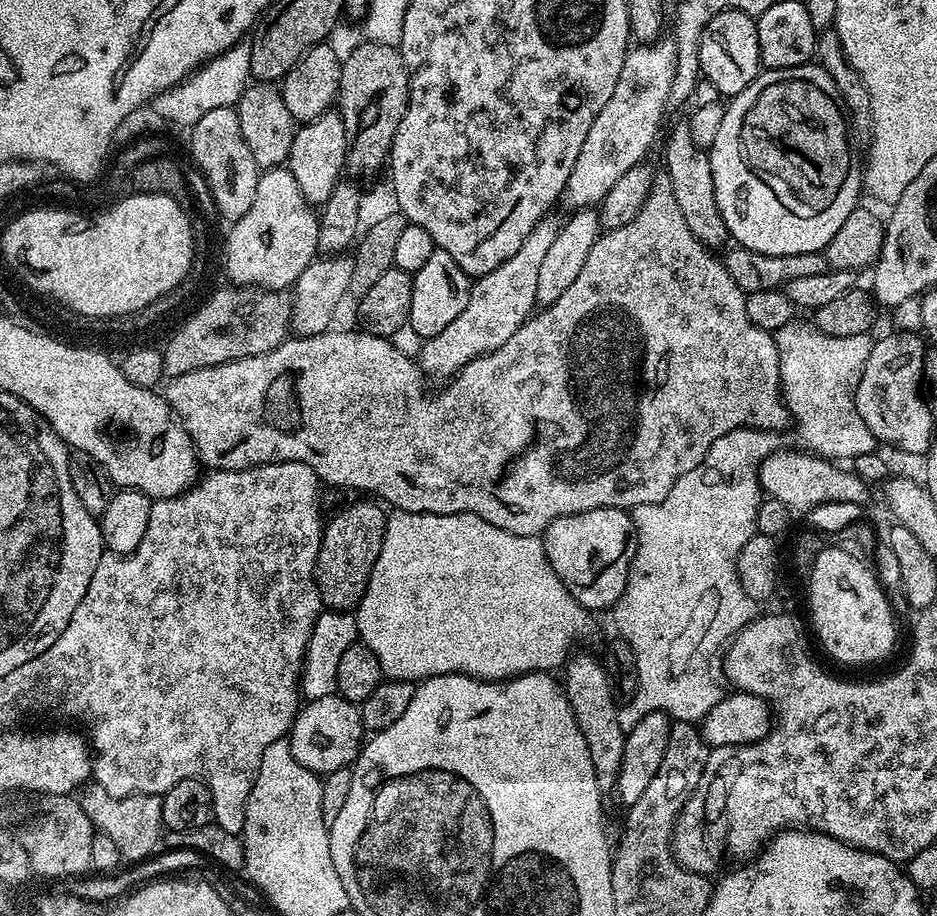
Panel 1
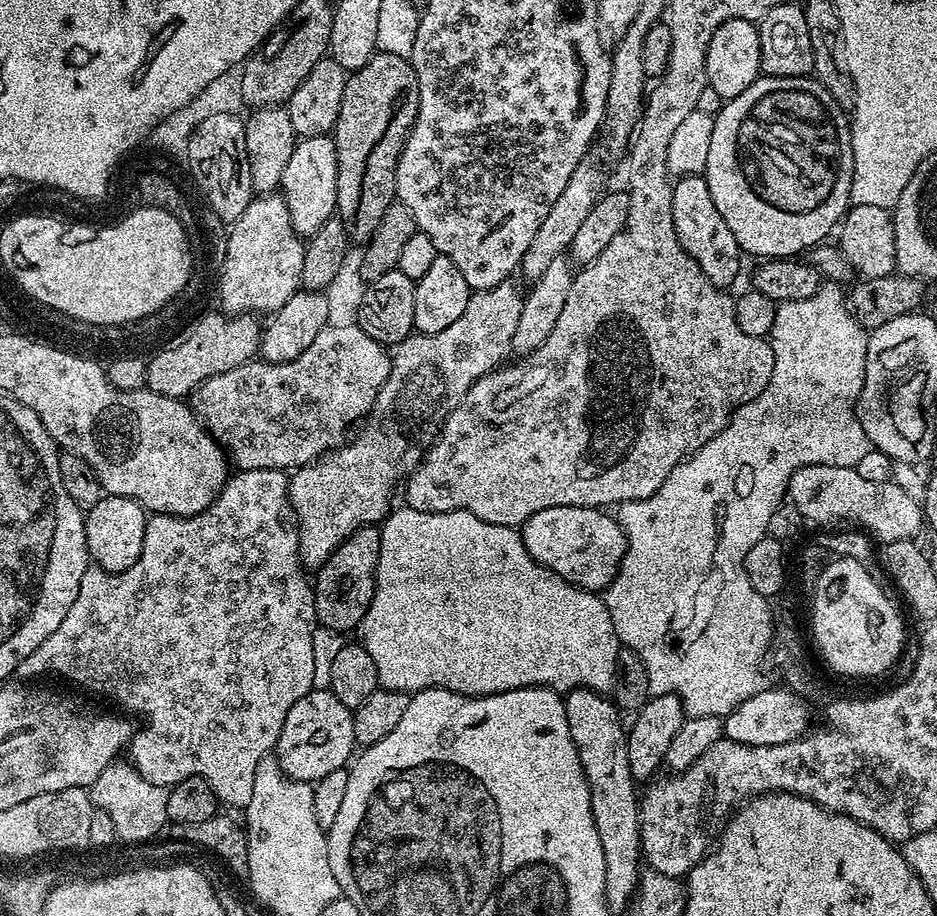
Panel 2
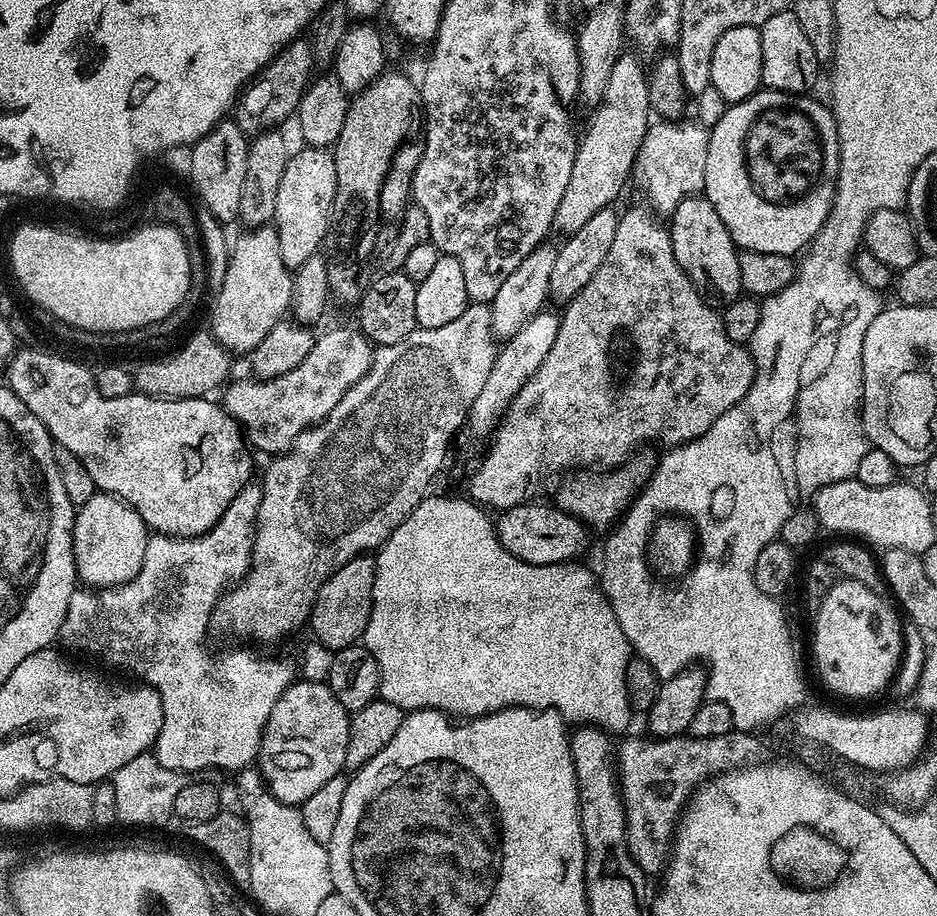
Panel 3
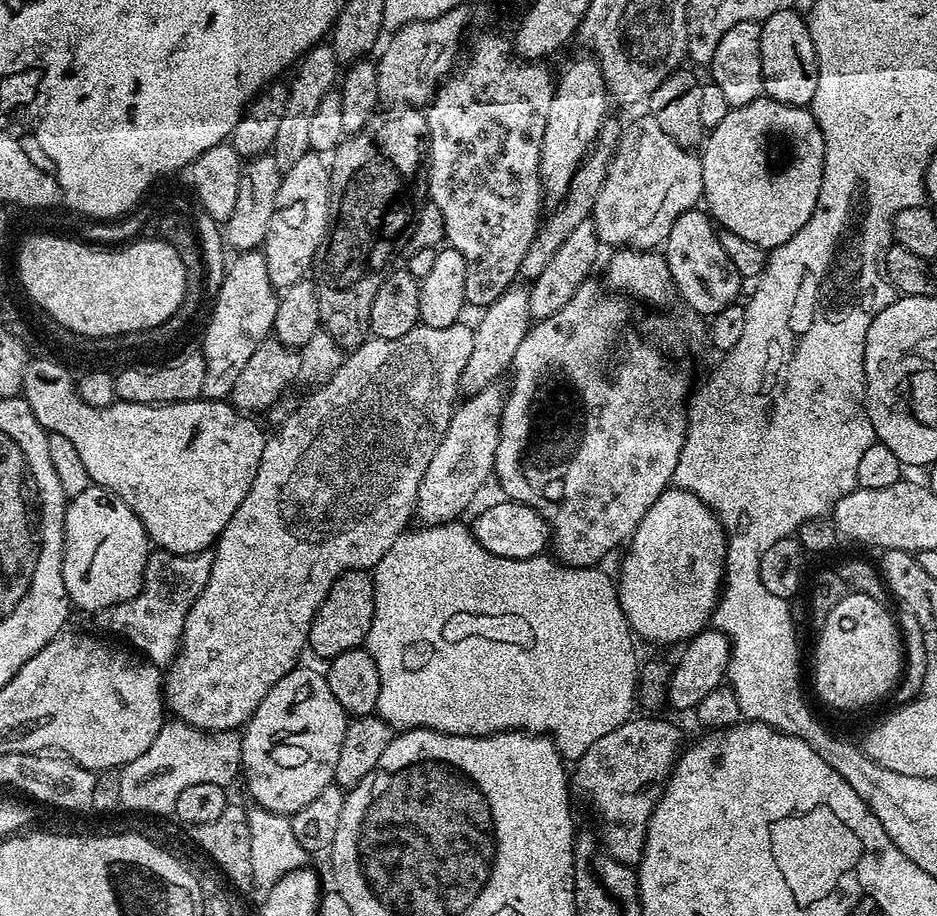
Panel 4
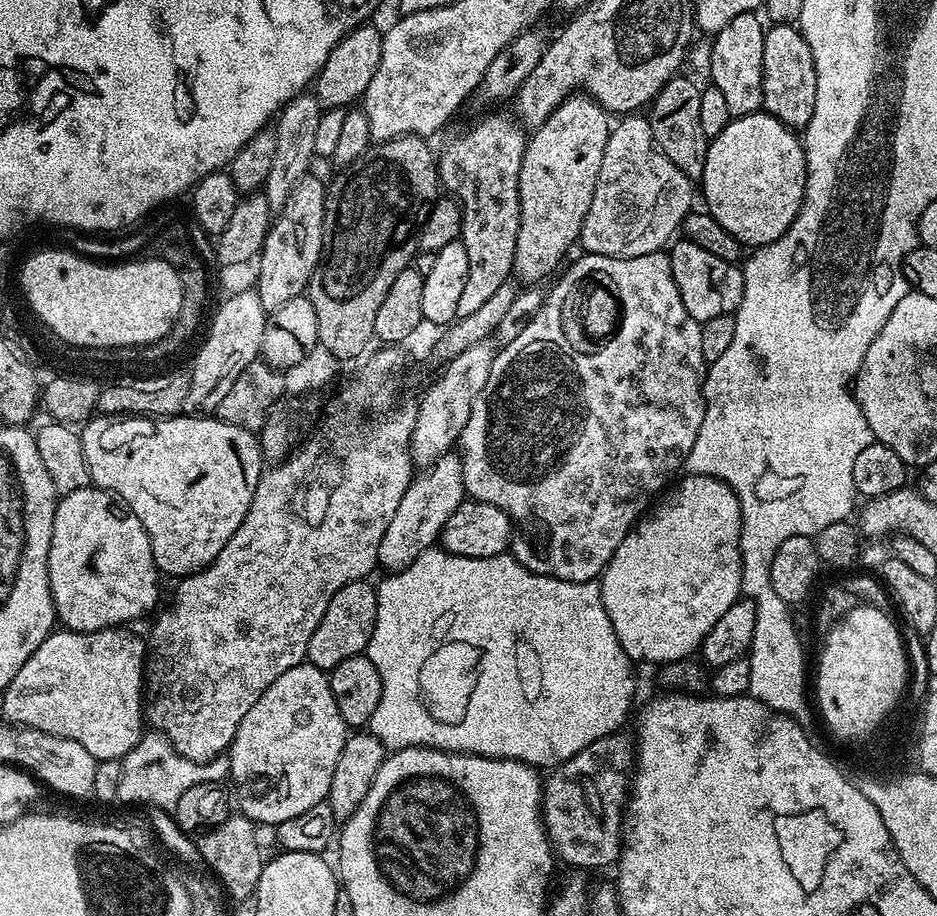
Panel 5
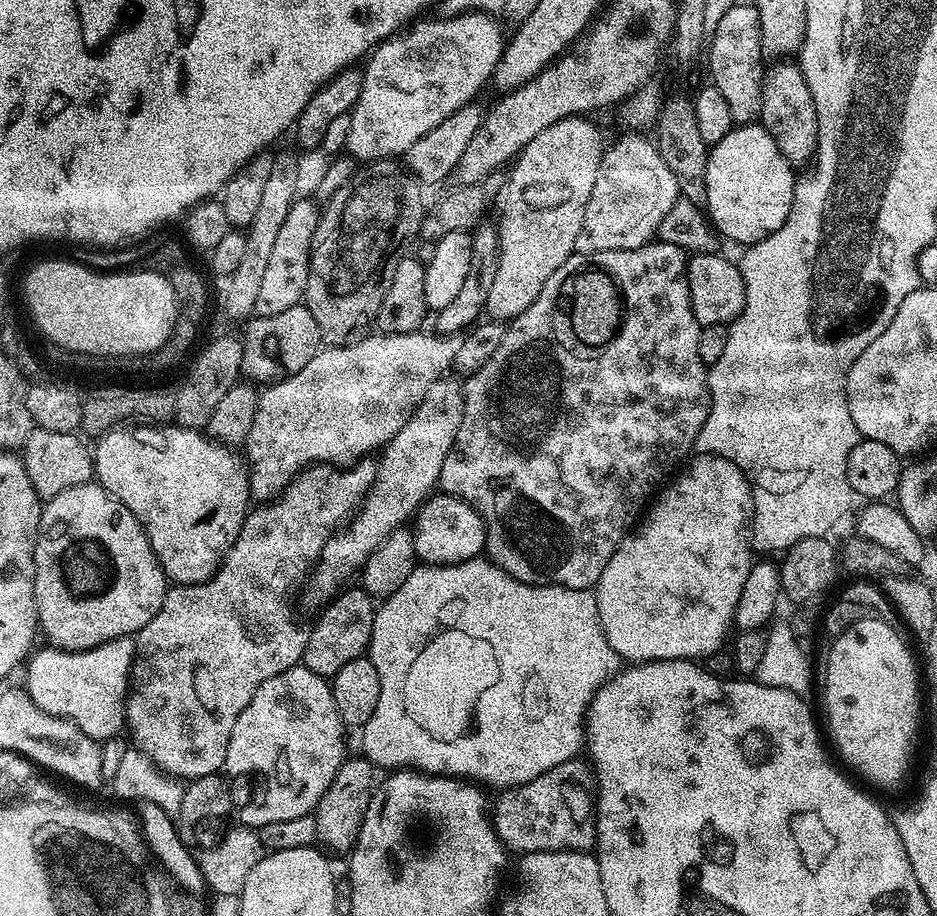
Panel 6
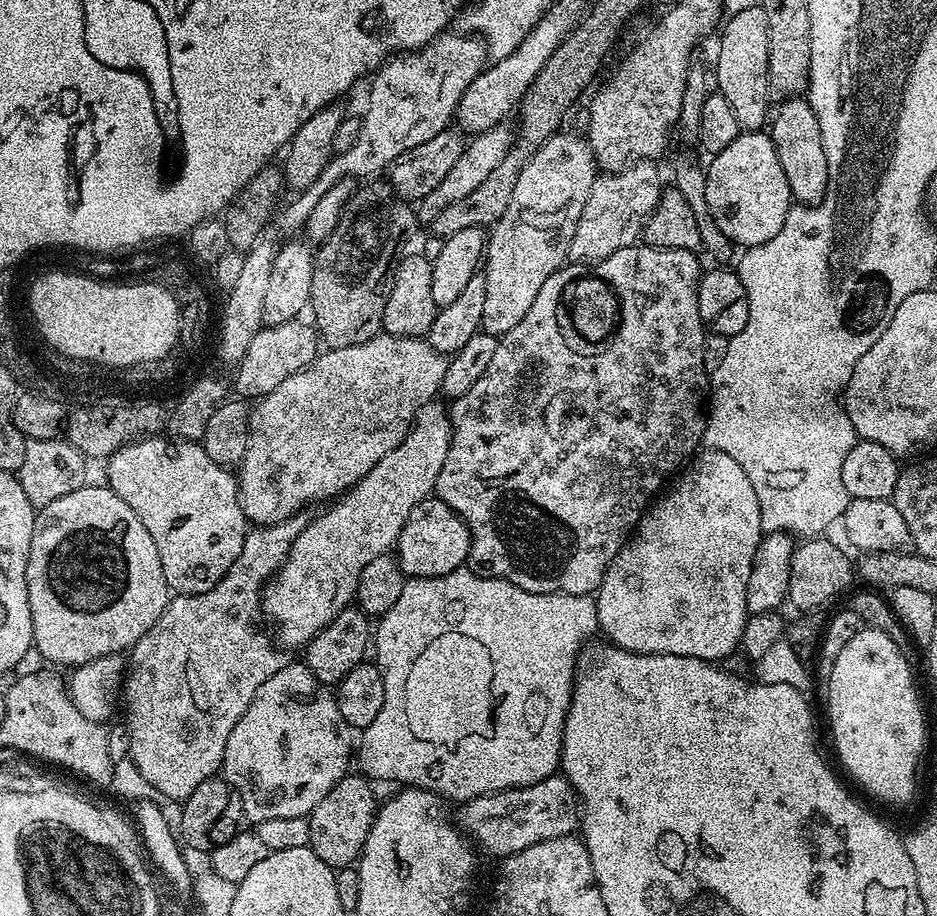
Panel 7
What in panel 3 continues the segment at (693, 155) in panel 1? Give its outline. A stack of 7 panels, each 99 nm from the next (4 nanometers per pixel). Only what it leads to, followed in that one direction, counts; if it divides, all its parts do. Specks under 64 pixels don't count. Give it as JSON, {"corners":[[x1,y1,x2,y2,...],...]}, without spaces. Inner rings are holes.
{"corners":[[703,195,688,196,670,213,670,235,674,258,690,278,690,282,709,301,727,302,741,295,739,256,735,242,730,238,718,210,710,206]]}

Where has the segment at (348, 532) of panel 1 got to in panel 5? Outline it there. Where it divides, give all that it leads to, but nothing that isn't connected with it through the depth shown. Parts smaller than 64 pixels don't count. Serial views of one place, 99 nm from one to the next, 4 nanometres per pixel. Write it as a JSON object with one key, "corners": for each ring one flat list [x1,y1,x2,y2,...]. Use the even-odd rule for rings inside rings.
{"corners":[[367,579,355,580,334,598,330,598,330,606,326,606,326,614,322,614,322,622,318,622,318,630,310,637,307,663,315,668,331,670,338,662,346,662,346,658,354,658,367,653,368,643,374,634,374,622,378,618,378,602,375,587]]}

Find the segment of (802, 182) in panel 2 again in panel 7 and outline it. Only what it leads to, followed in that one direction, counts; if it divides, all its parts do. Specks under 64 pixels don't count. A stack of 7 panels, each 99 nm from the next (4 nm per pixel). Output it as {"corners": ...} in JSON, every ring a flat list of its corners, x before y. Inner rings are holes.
{"corners":[[764,130,741,132,722,154,711,157,710,163,706,168,706,206,710,206,710,214,718,222,718,230,733,245,744,244,745,249,770,242,782,230,782,222,786,222,786,214,794,203,771,135]]}

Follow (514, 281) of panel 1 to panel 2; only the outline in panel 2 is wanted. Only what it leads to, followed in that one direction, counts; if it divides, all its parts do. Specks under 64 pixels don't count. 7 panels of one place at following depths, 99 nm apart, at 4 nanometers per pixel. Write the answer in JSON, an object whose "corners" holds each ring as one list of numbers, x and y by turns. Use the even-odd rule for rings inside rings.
{"corners":[[512,282,499,284,485,292,472,292,462,318,446,326,446,330,438,330,438,334,433,336,413,334,395,345,390,356,392,369,378,390,372,409,359,425,360,433,353,440,351,437,339,448,325,452,317,460,291,473,288,502,294,513,296,533,300,539,300,563,305,569,319,570,342,541,350,538,350,534,359,528,379,525,388,515,393,507,392,488,399,484,401,487,420,465,425,451,439,437,444,420,459,406,466,390,470,390,478,378,505,363,504,355,512,352,514,330,518,327,523,305,524,296]]}

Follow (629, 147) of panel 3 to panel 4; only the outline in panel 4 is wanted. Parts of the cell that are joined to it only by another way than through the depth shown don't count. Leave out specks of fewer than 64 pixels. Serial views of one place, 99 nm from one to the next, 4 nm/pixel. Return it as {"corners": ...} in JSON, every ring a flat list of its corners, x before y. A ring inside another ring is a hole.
{"corners":[[606,120,604,122,595,147,591,149,587,158,580,164,574,178,571,180,570,190,555,211,553,211,557,212,549,220,547,217,541,223,540,228,536,232,534,242,530,242,530,250,526,250,526,258,522,258,519,275,521,281,531,282,536,280,538,274,542,274,542,270,546,270,546,265,549,264,550,258,554,258,554,253,558,251,558,246,562,246,566,242,566,238,570,236,571,231,579,223,591,217,594,202,597,200,602,182,605,181,609,162,612,160,612,155,615,152,616,143,620,139,621,131,622,128,619,123,616,124,612,120]]}

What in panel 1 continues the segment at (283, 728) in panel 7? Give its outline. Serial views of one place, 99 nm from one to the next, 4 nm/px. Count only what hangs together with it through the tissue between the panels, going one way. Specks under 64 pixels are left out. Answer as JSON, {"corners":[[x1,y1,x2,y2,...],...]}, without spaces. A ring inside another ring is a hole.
{"corners":[[333,694,309,699,297,711,286,743,290,746,294,759,302,766,317,774,327,774,355,764,365,736,359,707,343,696]]}

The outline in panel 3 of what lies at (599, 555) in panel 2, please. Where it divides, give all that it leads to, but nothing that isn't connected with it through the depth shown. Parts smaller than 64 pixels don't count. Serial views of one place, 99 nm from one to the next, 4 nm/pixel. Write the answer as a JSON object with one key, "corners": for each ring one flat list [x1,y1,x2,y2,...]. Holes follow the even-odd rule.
{"corners":[[525,502,503,509,495,521,496,536,518,558,527,564,567,564,580,558,588,548,589,529,577,516,563,512,559,506]]}

